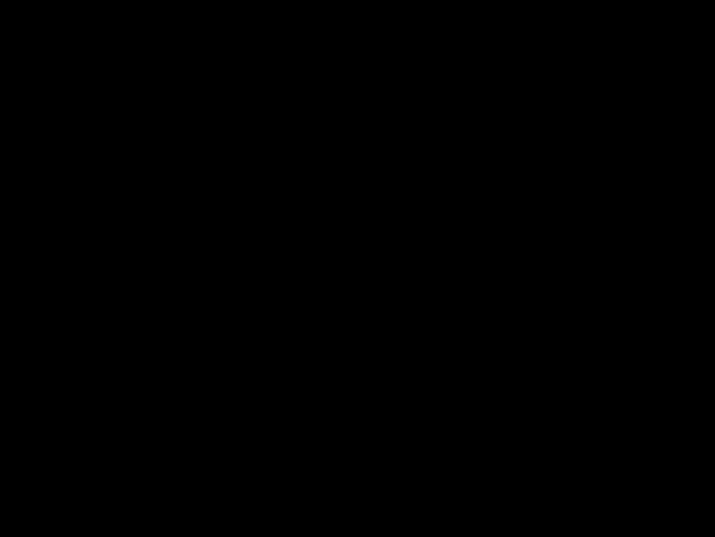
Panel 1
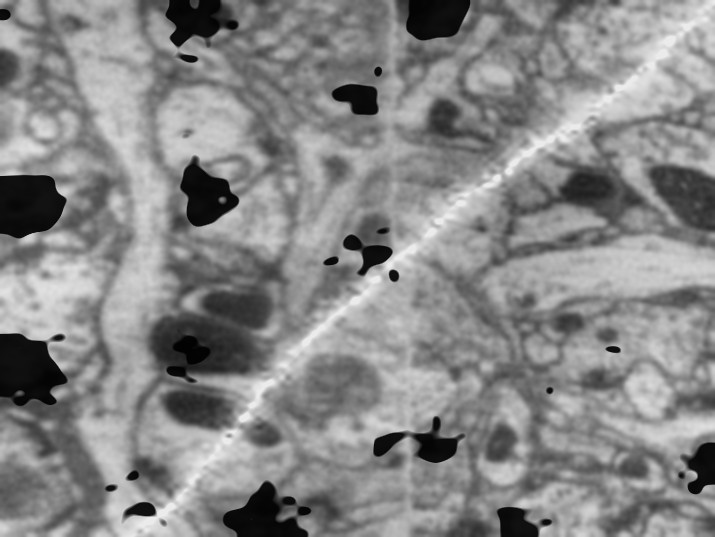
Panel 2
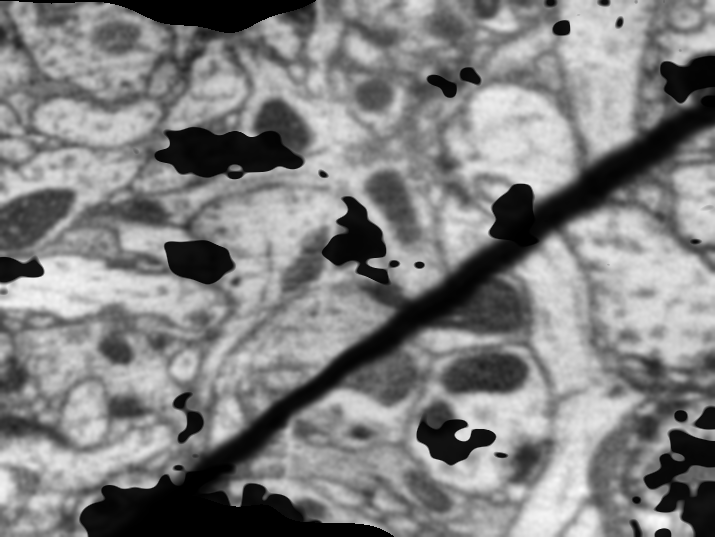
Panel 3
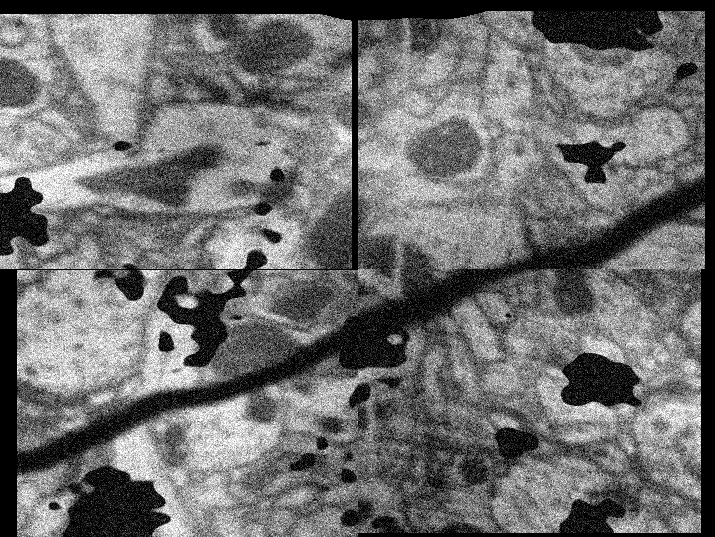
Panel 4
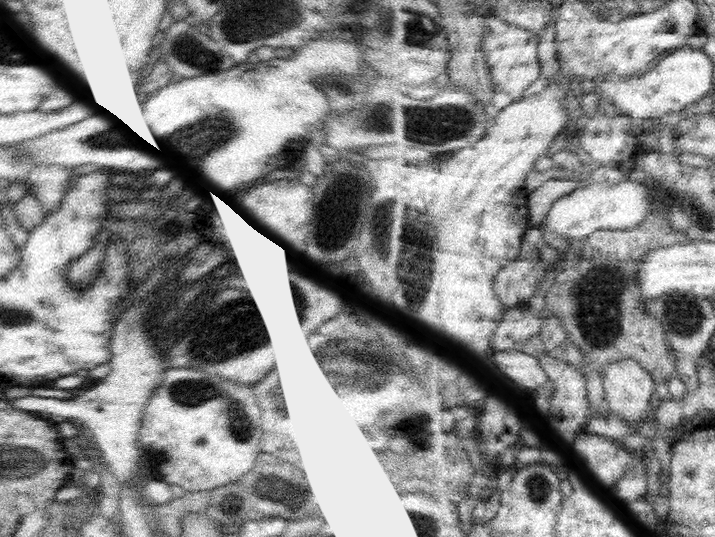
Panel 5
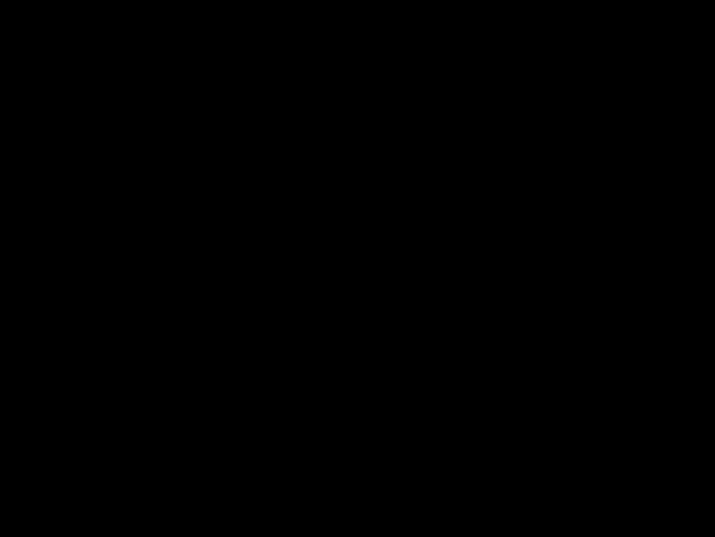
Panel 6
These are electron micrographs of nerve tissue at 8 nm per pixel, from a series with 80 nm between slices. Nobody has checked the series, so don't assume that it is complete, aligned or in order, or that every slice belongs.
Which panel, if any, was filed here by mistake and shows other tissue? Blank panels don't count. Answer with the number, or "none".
none

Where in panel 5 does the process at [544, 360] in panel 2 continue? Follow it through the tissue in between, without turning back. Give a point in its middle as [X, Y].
[528, 371]

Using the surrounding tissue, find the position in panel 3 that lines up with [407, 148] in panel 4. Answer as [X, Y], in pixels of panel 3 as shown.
[325, 126]

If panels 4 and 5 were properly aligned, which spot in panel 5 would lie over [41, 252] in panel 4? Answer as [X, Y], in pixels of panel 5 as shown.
[24, 225]

